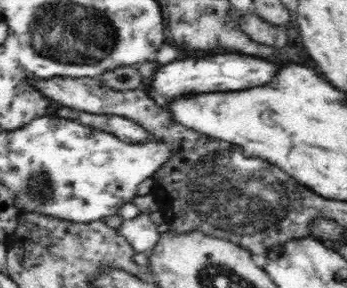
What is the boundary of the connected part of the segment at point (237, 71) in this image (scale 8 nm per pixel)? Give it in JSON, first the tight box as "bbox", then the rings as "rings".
{"bbox":[153,55,277,101],"rings":[[[215,55],[209,59],[187,59],[187,61],[173,61],[157,69],[153,77],[153,89],[163,99],[171,101],[185,93],[209,93],[209,91],[243,91],[255,85],[265,85],[277,77],[277,63],[269,63],[259,57],[247,55]]]}

